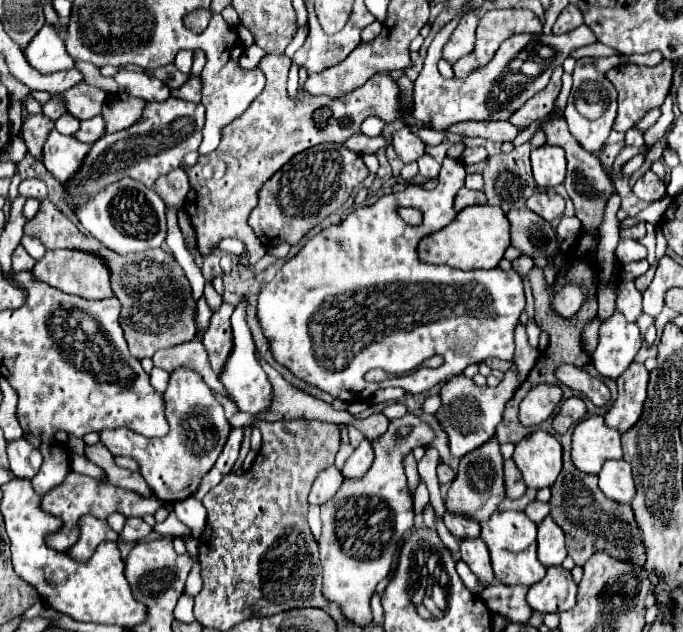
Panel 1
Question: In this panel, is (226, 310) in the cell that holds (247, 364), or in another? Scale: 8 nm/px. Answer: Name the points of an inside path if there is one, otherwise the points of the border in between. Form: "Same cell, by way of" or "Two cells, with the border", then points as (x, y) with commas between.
Two cells, with the border (218, 373), (223, 369), (224, 363), (227, 361), (228, 355), (231, 353), (232, 350), (232, 328), (230, 319), (233, 315), (234, 307)

